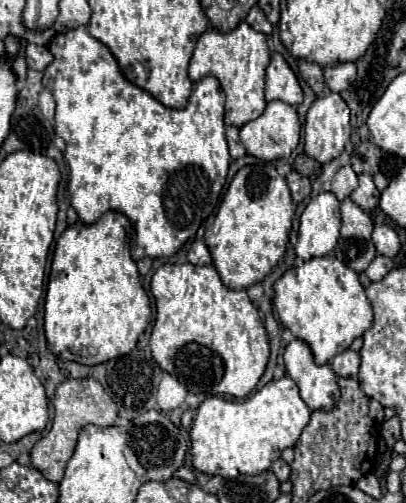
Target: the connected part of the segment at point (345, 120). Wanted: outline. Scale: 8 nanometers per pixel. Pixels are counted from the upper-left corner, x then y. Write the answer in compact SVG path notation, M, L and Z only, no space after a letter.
M339 94L317 98L305 118L305 154L325 164L337 158L351 138L349 106Z

